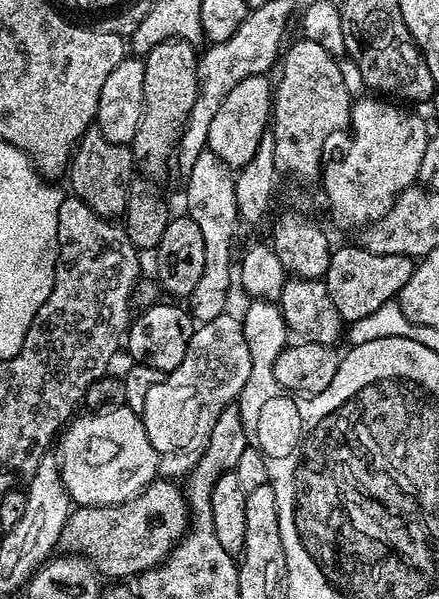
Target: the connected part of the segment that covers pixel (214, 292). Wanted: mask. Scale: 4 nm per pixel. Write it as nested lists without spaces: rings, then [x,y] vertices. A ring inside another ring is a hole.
[[[208,148],[199,154],[195,164],[187,172],[187,216],[196,221],[203,234],[204,266],[195,290],[187,299],[190,313],[198,323],[210,322],[216,316],[226,313],[227,298],[231,280],[233,281],[233,263],[231,248],[233,236],[239,225],[239,210],[236,204],[235,174],[233,168],[221,160]]]

